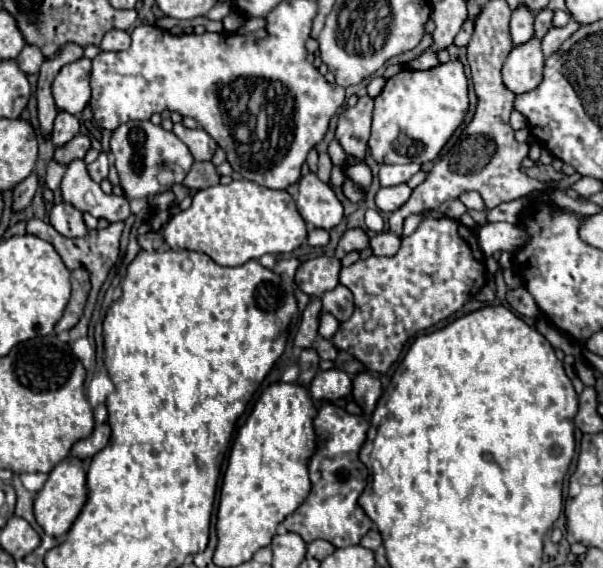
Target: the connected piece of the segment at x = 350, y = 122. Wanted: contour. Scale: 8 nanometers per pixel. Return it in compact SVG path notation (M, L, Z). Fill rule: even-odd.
M364 95L358 99L358 103L354 107L344 109L340 113L336 139L344 147L346 155L354 155L358 159L364 159L366 143L370 137L372 109L374 109L374 101L368 95Z

